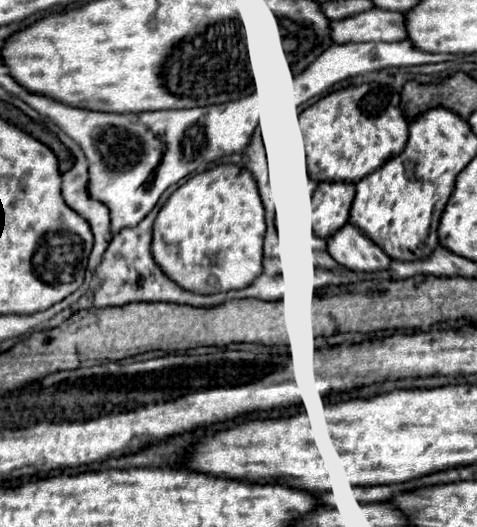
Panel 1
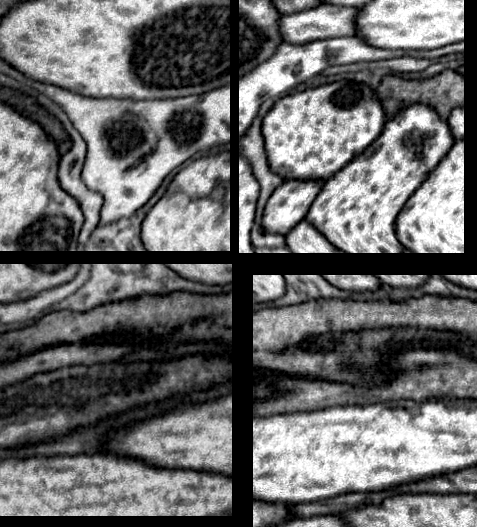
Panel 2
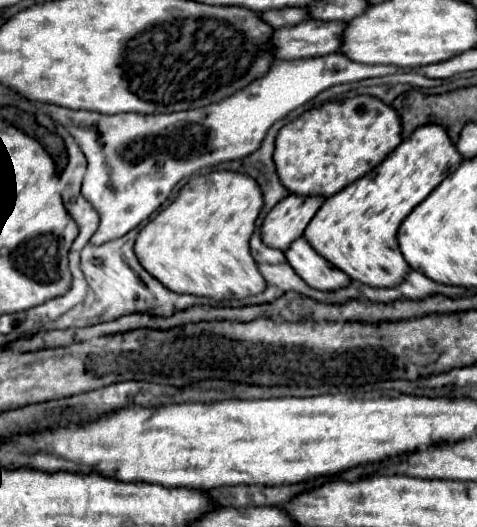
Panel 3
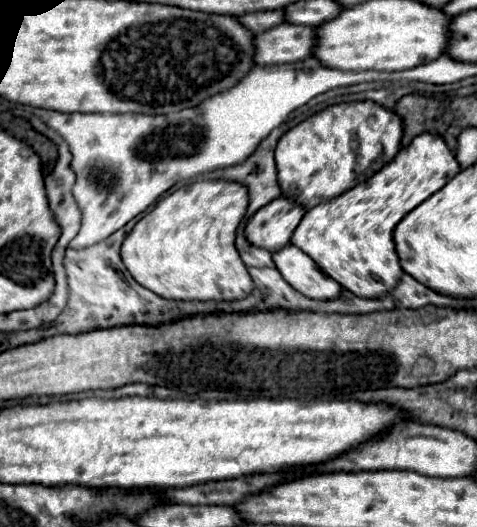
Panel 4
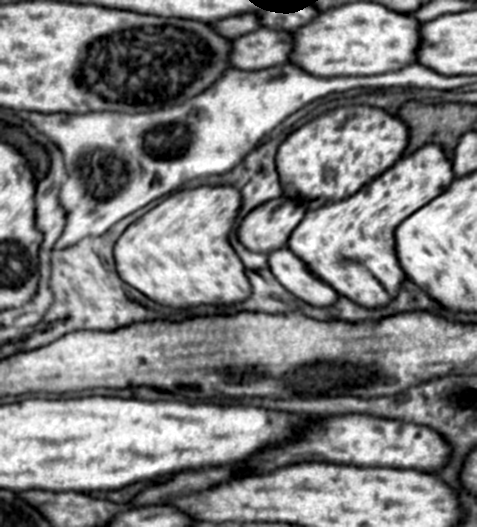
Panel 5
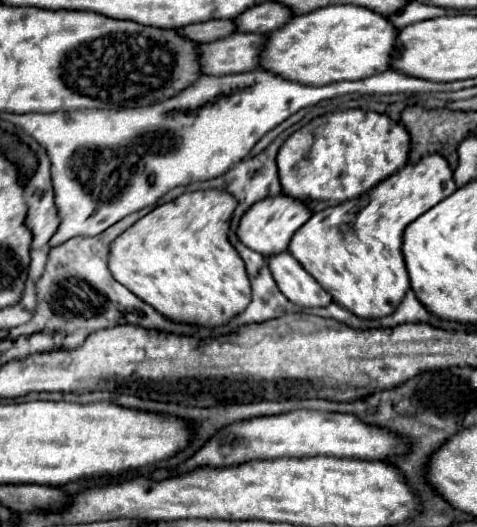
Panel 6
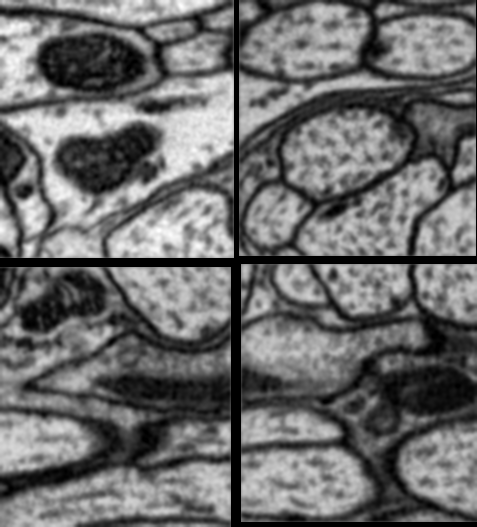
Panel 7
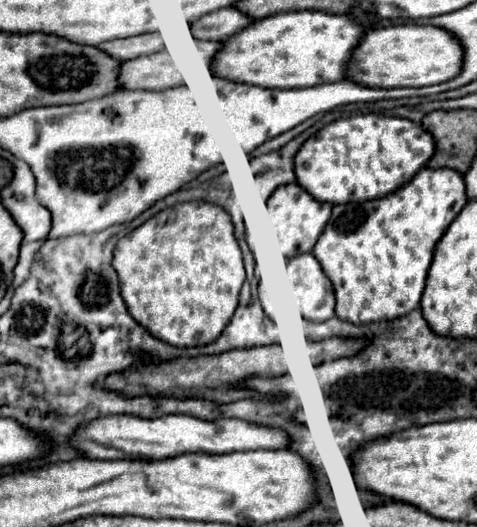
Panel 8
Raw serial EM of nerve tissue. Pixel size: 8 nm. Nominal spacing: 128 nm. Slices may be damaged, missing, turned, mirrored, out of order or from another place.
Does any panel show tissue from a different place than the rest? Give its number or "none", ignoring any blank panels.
none

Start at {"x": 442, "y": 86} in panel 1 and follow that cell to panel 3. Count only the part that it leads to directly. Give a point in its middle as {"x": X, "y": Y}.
{"x": 454, "y": 110}

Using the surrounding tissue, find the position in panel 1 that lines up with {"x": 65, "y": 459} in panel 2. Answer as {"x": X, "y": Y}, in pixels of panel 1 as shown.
{"x": 64, "y": 472}

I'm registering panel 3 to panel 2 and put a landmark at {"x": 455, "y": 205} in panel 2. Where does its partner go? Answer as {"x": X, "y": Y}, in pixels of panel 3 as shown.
{"x": 469, "y": 216}

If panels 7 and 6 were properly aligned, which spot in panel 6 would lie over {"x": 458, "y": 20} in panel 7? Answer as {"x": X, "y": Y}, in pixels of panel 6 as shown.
{"x": 459, "y": 28}

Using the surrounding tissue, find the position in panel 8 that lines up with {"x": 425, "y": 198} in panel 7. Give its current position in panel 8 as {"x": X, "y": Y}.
{"x": 442, "y": 200}

